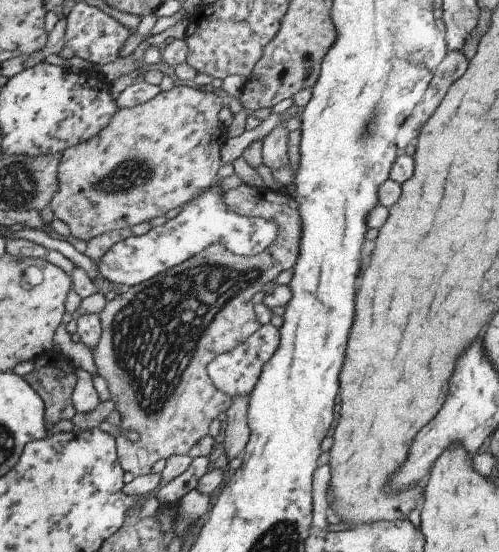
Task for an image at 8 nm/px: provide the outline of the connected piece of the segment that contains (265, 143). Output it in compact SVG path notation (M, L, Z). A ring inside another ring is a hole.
M284 120L262 140L262 163L273 171L289 164L287 143L290 132L283 126L286 122L287 120Z

